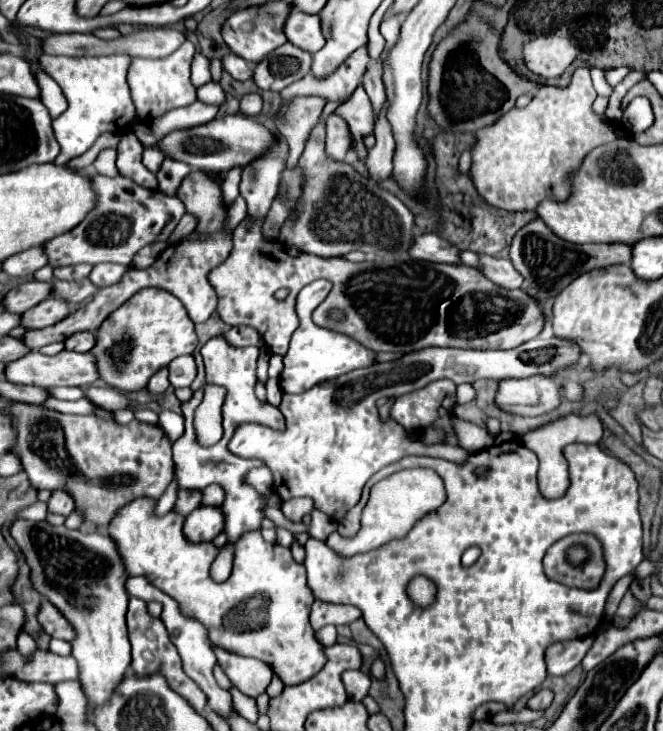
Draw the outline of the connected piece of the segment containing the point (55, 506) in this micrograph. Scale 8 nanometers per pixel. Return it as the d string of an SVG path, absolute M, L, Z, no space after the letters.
M62 490L52 492L50 502L48 502L48 512L60 514L60 516L68 516L72 510L74 510L74 500L72 500L72 496L68 496L68 494L62 492Z

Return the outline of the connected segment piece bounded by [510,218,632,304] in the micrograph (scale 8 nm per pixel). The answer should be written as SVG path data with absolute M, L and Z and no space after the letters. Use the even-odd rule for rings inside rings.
M540 218L530 220L522 232L512 238L510 244L510 260L516 270L524 276L524 292L538 302L554 300L556 294L568 286L578 274L590 272L594 268L606 268L612 264L630 264L632 262L632 246L630 244L570 244L558 238Z

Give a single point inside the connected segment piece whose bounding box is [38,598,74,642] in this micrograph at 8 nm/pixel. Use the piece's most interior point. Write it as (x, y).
(50, 619)

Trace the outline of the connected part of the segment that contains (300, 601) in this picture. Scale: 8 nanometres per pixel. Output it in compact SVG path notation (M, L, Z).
M138 498L130 504L126 504L116 518L108 524L108 534L116 540L120 554L124 558L124 566L128 568L130 576L144 576L148 578L156 588L172 596L176 602L180 602L180 608L196 616L208 630L210 630L210 640L212 644L240 654L248 658L258 658L264 664L268 664L274 674L284 682L284 686L294 686L300 682L306 682L312 678L320 668L326 664L326 654L324 646L316 640L314 630L310 626L310 608L314 604L312 590L306 584L306 570L302 564L298 564L290 550L280 546L280 544L268 544L264 542L260 532L250 532L244 534L244 540L236 544L236 554L234 554L234 568L228 580L224 582L214 582L210 578L210 564L214 562L218 548L210 542L202 544L192 544L186 540L182 532L184 516L176 512L168 512L166 516L158 518L154 516L154 500Z

